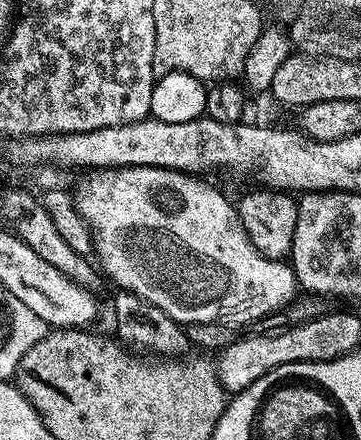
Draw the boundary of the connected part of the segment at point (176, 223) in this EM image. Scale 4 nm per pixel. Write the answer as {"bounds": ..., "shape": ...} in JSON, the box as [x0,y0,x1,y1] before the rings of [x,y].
{"bounds":[72,167,296,327],"shape":[[[120,167],[119,169],[95,169],[79,177],[82,178],[78,181],[78,190],[76,188],[73,190],[72,198],[75,208],[78,209],[78,214],[81,215],[87,228],[90,229],[92,253],[101,272],[109,280],[111,277],[118,284],[119,290],[140,295],[140,299],[152,303],[152,307],[160,307],[160,311],[164,311],[172,320],[183,326],[189,327],[201,321],[217,321],[230,315],[226,313],[232,312],[233,309],[242,309],[245,305],[260,300],[261,297],[263,310],[277,311],[296,295],[293,268],[285,260],[266,257],[260,251],[256,251],[256,247],[252,247],[252,243],[240,223],[235,202],[229,201],[216,186],[209,185],[206,179],[201,176],[181,173],[175,169],[161,169],[160,167]]]}

